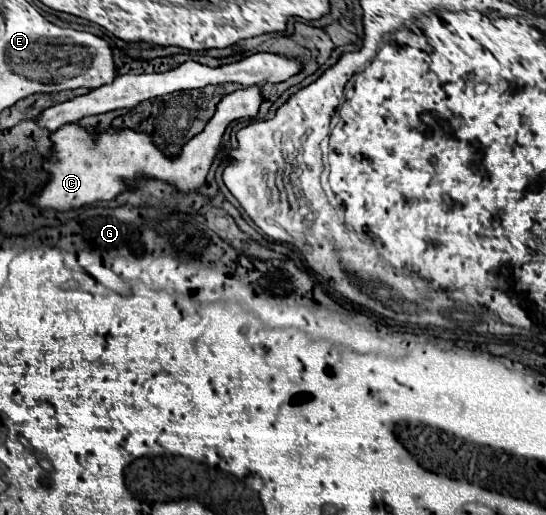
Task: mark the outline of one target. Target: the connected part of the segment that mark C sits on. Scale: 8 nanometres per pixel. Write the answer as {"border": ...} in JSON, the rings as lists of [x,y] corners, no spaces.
{"border":[[[255,85],[251,89],[241,89],[231,95],[225,95],[217,105],[217,111],[207,123],[205,131],[195,135],[183,147],[181,157],[177,159],[167,159],[155,145],[151,145],[151,139],[145,133],[123,129],[113,133],[101,133],[99,137],[93,139],[91,133],[81,125],[75,123],[63,125],[51,135],[53,155],[43,159],[43,167],[51,173],[51,181],[43,187],[41,197],[33,199],[33,203],[39,205],[41,209],[55,209],[55,211],[79,209],[95,201],[109,201],[117,197],[121,191],[127,189],[125,179],[135,181],[141,177],[167,181],[185,193],[199,189],[205,183],[209,167],[219,151],[225,127],[235,119],[251,119],[257,115],[257,109],[263,101],[259,91],[261,87]]]}

